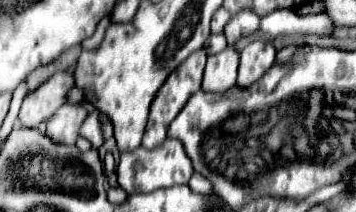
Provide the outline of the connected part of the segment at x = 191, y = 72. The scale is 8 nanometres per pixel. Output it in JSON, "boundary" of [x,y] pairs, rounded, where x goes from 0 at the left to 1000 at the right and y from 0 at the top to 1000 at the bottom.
{"boundary":[[[553,236],[542,245],[508,311],[497,311],[475,368],[463,377],[463,396],[447,415],[424,509],[419,509],[419,575],[407,604],[407,642],[402,642],[402,698],[441,698],[441,679],[458,679],[463,642],[469,642],[469,604],[480,585],[480,566],[508,528],[514,491],[553,434],[565,425],[565,358],[570,358],[570,321],[576,321],[576,283],[581,283],[581,245],[576,236]]]}

